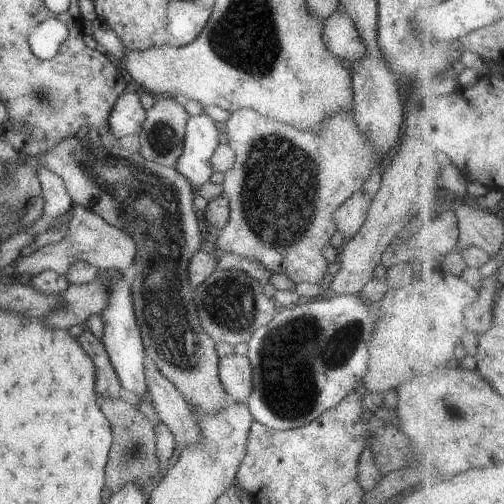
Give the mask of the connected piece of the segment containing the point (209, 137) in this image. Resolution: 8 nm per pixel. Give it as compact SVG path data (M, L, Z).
M202 113L201 115L190 116L186 120L182 151L173 168L188 180L190 186L193 185L195 188L198 188L211 175L210 156L219 144L217 134L219 134L219 131L215 127L215 121L207 114Z

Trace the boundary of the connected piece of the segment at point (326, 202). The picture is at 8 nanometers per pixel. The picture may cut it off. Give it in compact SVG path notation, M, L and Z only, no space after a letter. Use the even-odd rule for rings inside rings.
M241 109L232 112L229 115L227 122L225 122L227 128L228 145L233 149L234 161L231 168L224 172L222 181L221 195L228 198L228 219L226 223L217 230L217 236L215 240L215 246L219 248L223 253L231 253L241 258L257 261L265 266L271 274L281 274L291 279L295 284L300 282L309 282L309 284L321 284L328 277L327 262L323 258L321 250L328 244L329 238L333 236L336 231L335 223L333 222L333 211L343 202L345 202L355 192L369 176L370 170L377 165L381 165L386 160L385 155L381 155L371 144L371 141L364 137L357 128L356 122L353 116L349 116L346 113L334 113L329 117L326 117L322 121L322 127L315 133L312 131L300 131L296 128L291 128L291 125L284 125L283 123L274 121L273 119L267 119L264 116L259 115L251 109Z

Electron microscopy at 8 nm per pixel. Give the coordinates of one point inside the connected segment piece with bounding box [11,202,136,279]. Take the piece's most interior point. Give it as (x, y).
(89, 238)

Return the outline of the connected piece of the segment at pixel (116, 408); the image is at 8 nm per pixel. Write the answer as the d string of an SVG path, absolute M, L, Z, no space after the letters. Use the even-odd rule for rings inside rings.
M98 395L97 404L110 424L112 434L112 441L104 466L104 485L107 485L107 488L113 492L125 483L139 483L142 486L142 491L149 498L149 493L161 480L159 462L155 456L154 426L135 408L133 403L122 396L116 399L104 399Z

